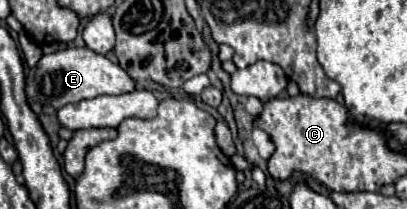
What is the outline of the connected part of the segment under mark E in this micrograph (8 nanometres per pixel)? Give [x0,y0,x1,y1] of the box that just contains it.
[27,48,137,110]

